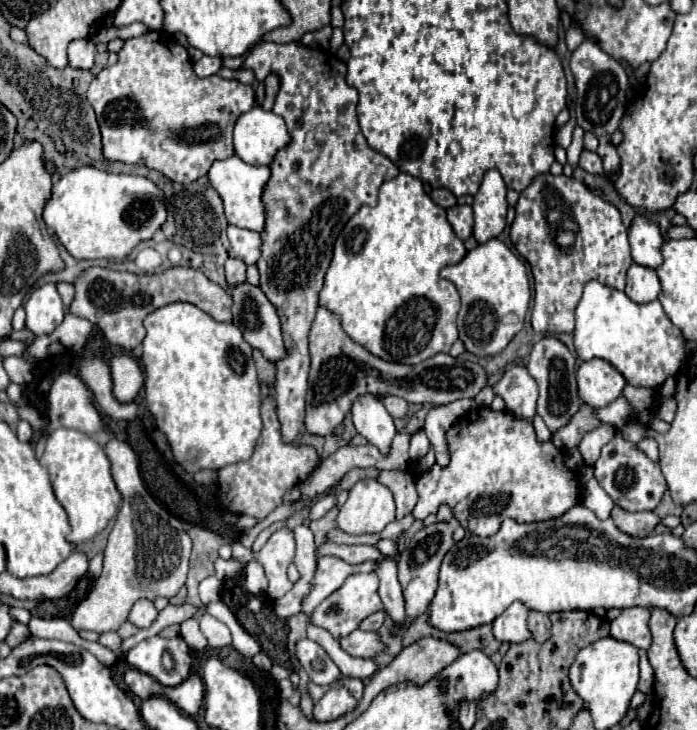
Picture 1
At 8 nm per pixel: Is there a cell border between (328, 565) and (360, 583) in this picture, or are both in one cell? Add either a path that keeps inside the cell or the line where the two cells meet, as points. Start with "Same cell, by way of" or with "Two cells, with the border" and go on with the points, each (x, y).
Two cells, with the border (312, 613), (327, 596), (341, 588), (349, 576), (360, 573), (374, 573)

